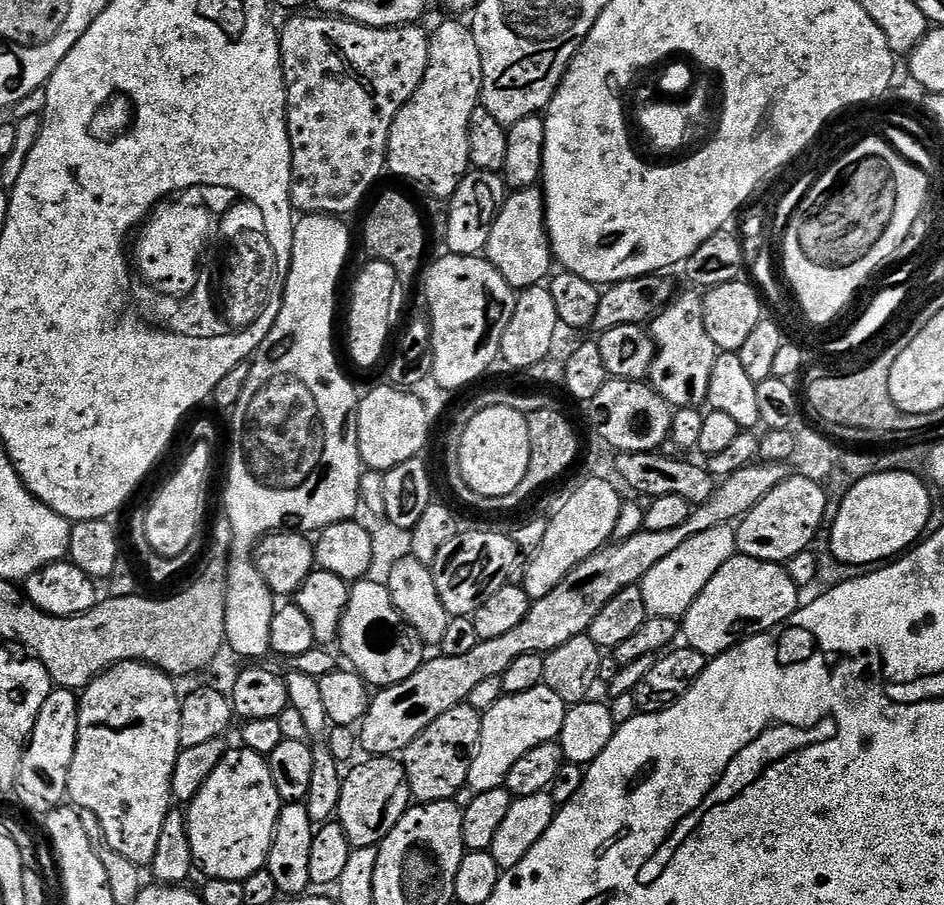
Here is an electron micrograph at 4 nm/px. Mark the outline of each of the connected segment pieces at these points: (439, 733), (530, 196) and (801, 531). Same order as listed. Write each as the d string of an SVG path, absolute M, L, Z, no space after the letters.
M466 702L454 706L454 710L446 710L446 714L434 718L434 722L430 722L430 726L426 726L426 730L422 730L422 734L418 734L418 738L414 738L414 742L410 742L410 746L404 748L402 763L408 775L413 801L433 804L443 800L456 800L459 792L465 791L472 758L476 755L476 747L480 741L481 715L482 713L471 708Z
M539 187L513 191L505 199L490 230L486 259L513 290L532 288L549 279L554 257L552 245L548 243L548 229L544 226L544 194Z
M789 475L788 479L774 486L762 502L758 502L735 525L736 551L741 556L769 560L772 564L784 564L794 554L802 554L813 547L820 527L826 524L825 485L799 475Z

